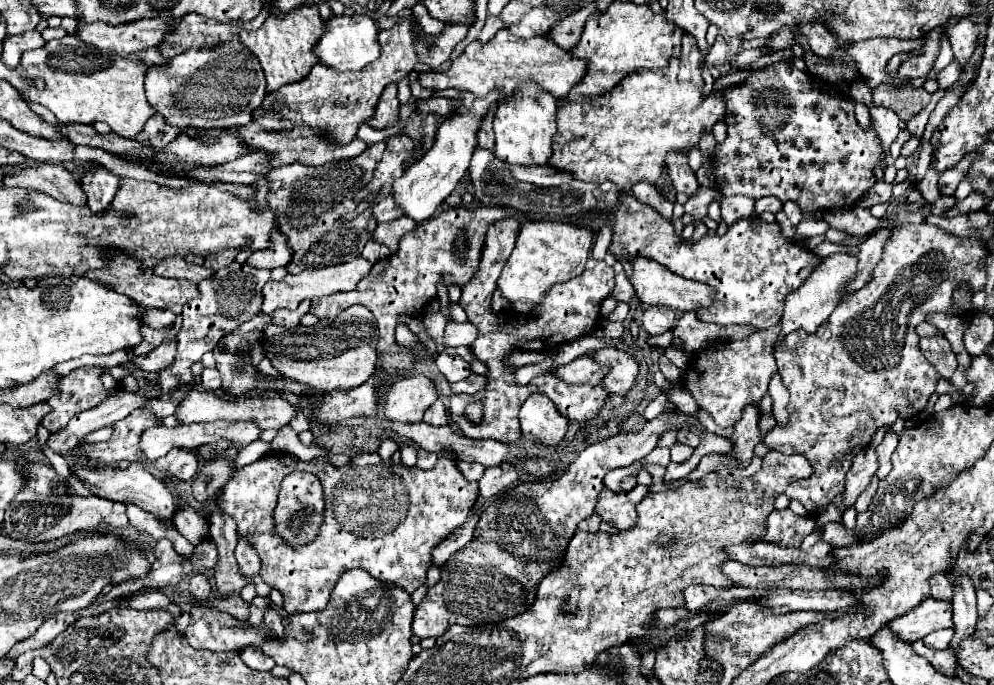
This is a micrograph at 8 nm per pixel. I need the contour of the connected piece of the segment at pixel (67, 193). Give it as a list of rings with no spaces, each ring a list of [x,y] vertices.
[[[40,164],[38,168],[14,170],[14,174],[6,176],[6,186],[38,190],[74,206],[86,206],[88,202],[80,184],[72,178],[68,170],[64,170],[62,164]]]

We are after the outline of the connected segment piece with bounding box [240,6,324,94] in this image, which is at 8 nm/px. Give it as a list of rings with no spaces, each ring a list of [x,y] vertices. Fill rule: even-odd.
[[[316,6],[312,8],[300,8],[290,12],[286,18],[276,18],[274,14],[258,28],[256,32],[240,32],[240,42],[248,46],[254,56],[260,60],[266,82],[268,82],[268,94],[276,92],[284,84],[294,84],[306,78],[314,64],[318,64],[318,56],[314,54],[314,46],[324,34],[324,20],[320,18],[320,12]]]

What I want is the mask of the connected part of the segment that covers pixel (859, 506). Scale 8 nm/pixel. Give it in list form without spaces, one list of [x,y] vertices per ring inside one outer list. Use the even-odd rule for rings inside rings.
[[[874,476],[874,478],[870,480],[870,486],[868,486],[860,496],[858,496],[858,502],[854,504],[854,508],[856,508],[856,510],[866,510],[868,504],[872,502],[874,494],[876,494],[876,488],[878,488],[878,478]]]

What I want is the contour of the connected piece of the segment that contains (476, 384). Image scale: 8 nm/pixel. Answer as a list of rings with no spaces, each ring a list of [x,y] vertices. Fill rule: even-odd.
[[[470,374],[468,378],[456,382],[456,384],[450,384],[450,390],[452,392],[464,392],[464,394],[470,394],[474,396],[482,386],[484,386],[486,378],[484,376],[478,376],[478,374]]]

